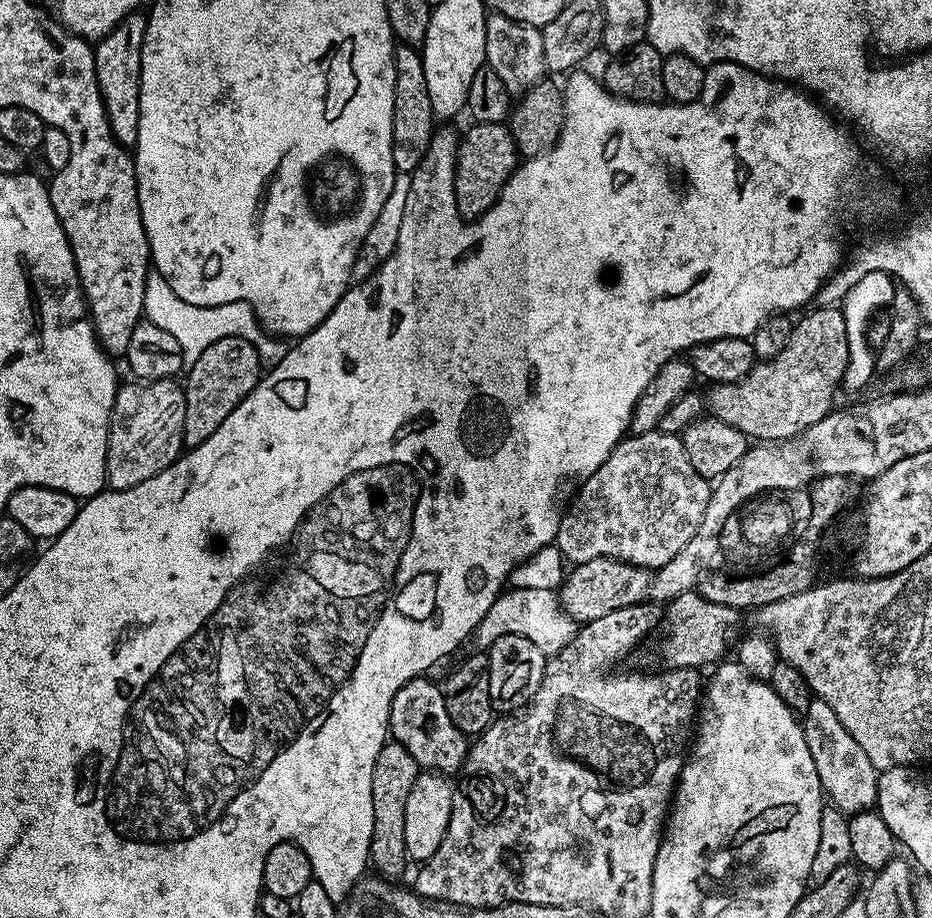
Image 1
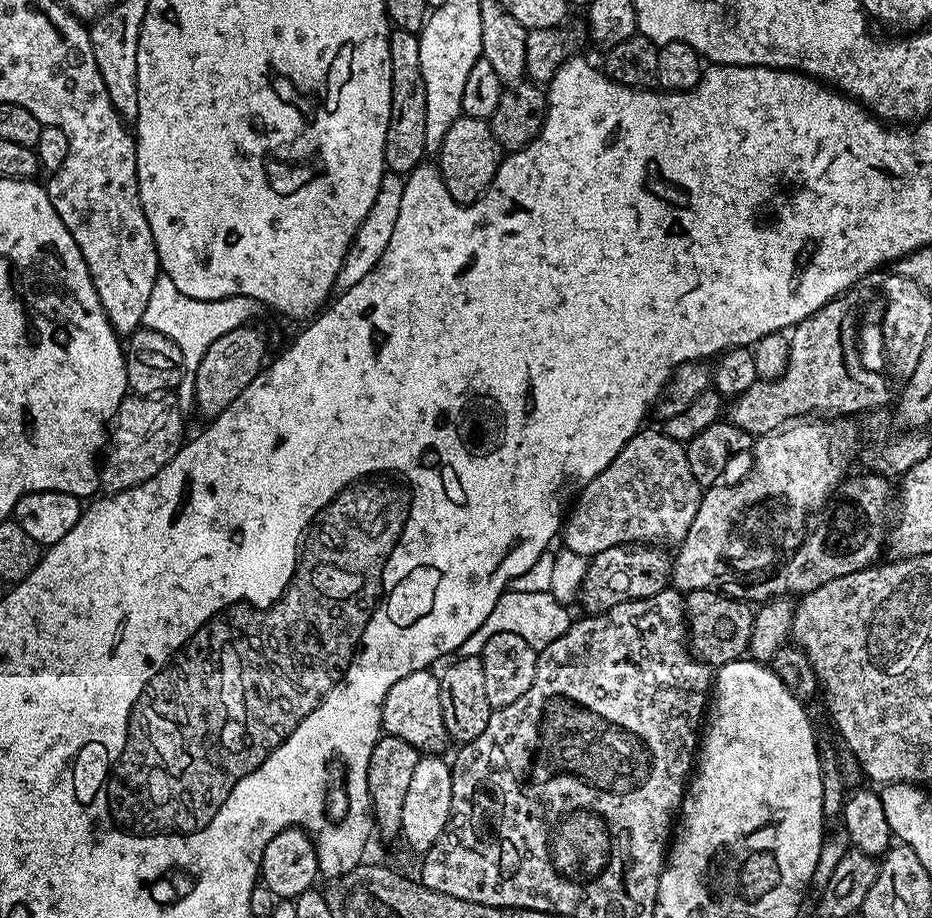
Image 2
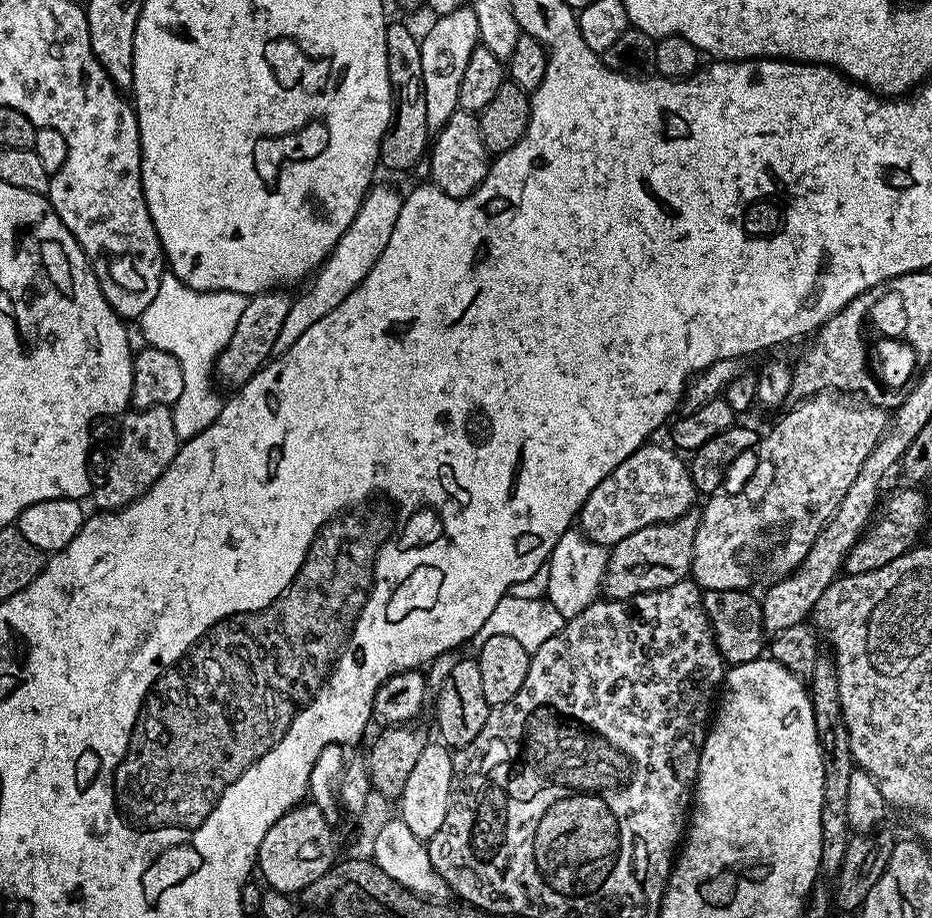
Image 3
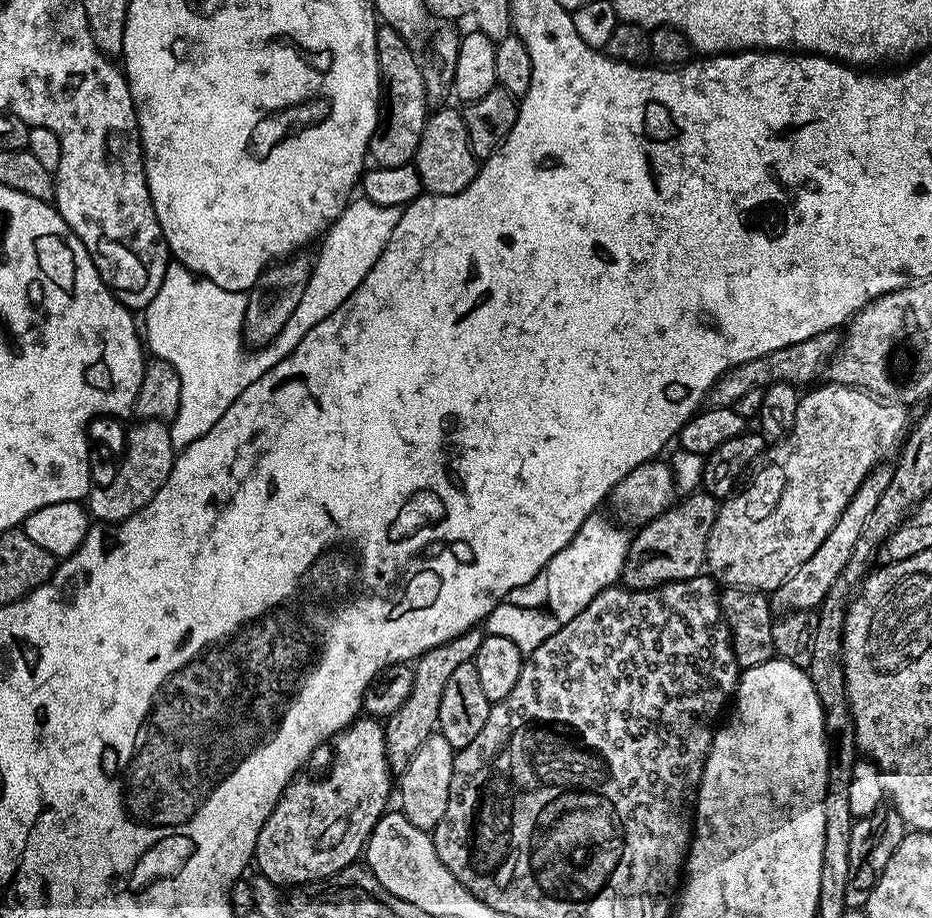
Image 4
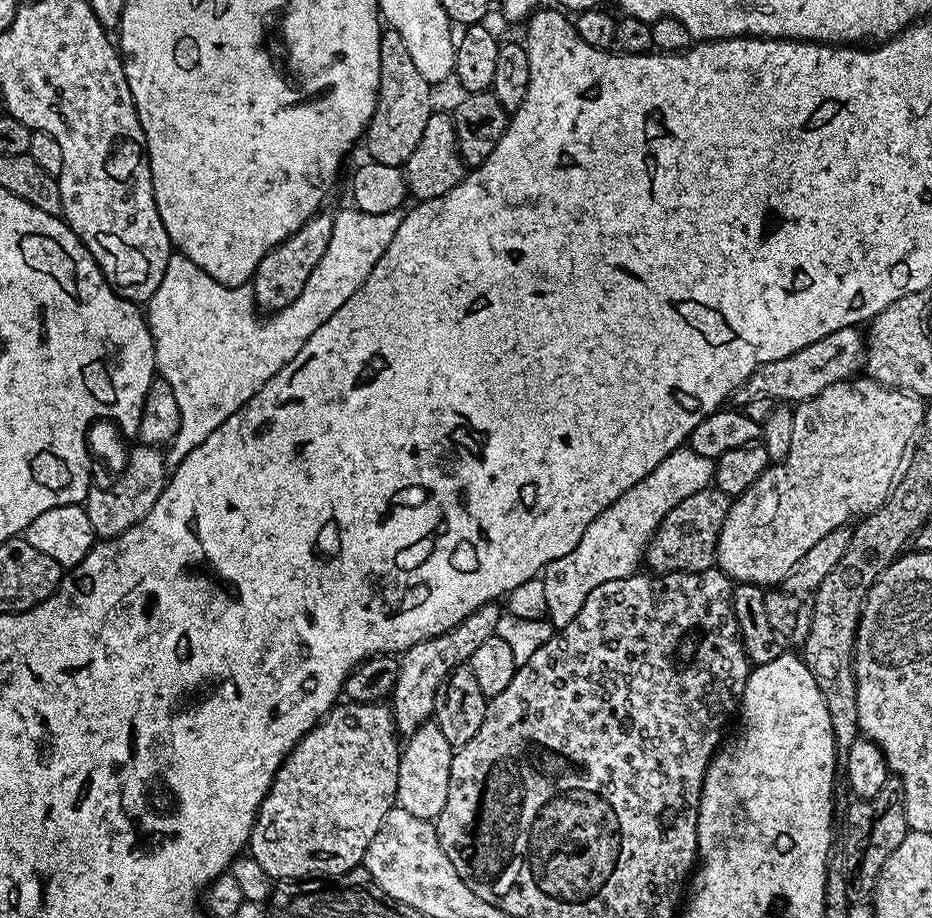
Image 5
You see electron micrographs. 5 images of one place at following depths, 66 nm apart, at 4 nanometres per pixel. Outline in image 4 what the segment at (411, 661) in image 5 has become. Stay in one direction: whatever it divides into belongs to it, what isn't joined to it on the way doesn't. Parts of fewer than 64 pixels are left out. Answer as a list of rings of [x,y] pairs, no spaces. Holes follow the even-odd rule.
[[[469,627],[468,631],[462,632],[458,638],[446,640],[442,646],[430,648],[415,661],[412,668],[412,689],[406,702],[402,702],[402,706],[398,706],[398,710],[383,721],[388,766],[393,773],[405,772],[415,751],[429,735],[437,731],[440,723],[438,710],[442,706],[442,690],[446,690],[446,682],[450,674],[458,670],[458,666],[475,661],[476,651],[478,646],[482,646],[484,637],[485,633],[479,627]]]

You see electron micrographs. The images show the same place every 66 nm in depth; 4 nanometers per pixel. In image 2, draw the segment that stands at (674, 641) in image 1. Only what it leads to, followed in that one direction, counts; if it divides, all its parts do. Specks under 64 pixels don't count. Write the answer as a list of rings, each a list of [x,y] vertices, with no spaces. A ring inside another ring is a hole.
[[[715,587],[694,590],[684,596],[686,619],[690,629],[690,648],[695,659],[709,666],[719,666],[741,659],[750,646],[750,634],[756,617],[753,605],[747,600],[735,600]]]

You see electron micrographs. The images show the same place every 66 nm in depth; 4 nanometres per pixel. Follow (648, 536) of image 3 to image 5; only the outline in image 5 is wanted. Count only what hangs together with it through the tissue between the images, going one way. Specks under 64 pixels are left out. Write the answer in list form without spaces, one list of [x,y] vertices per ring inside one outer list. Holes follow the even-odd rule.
[[[709,486],[698,490],[697,493],[684,498],[682,502],[671,508],[670,513],[659,524],[658,530],[655,531],[651,542],[645,548],[644,564],[650,568],[651,573],[664,575],[667,572],[701,572],[707,568],[713,567],[716,562],[716,543],[722,530],[722,524],[726,522],[730,497],[722,494],[714,486]]]

